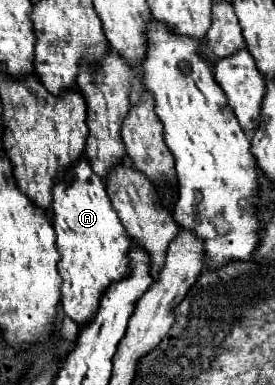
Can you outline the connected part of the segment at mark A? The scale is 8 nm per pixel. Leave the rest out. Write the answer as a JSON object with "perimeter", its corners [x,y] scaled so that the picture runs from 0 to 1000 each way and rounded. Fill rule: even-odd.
{"perimeter":[[[295,413],[265,429],[265,449],[236,470],[193,486],[193,595],[207,610],[207,652],[222,657],[215,709],[229,719],[222,792],[244,823],[287,849],[331,834],[331,813],[360,797],[360,771],[404,730],[462,719],[462,647],[476,647],[476,616],[440,584],[382,475],[345,460],[331,429]]]}

